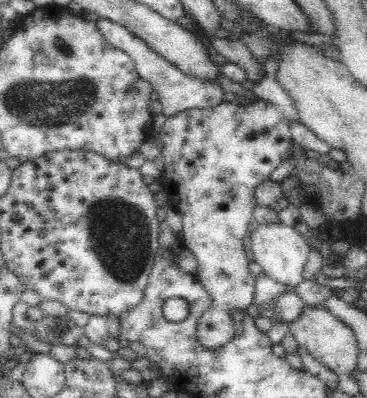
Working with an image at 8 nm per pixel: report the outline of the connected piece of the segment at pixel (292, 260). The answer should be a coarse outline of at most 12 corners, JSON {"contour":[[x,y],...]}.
{"contour":[[259,224],[250,235],[254,261],[277,283],[309,275],[306,239],[293,228]]}

